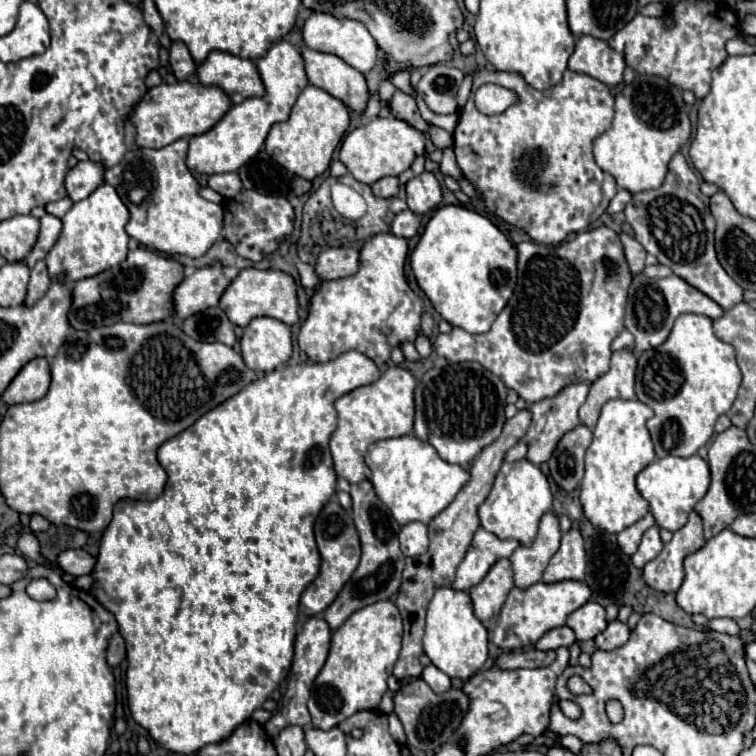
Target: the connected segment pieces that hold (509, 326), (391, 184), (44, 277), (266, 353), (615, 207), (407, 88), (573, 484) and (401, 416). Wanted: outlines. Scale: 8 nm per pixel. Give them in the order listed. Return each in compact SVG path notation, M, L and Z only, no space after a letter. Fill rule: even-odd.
M596 227L578 233L572 241L562 245L520 243L518 247L518 283L506 309L496 317L488 333L472 335L460 327L450 333L440 333L434 349L440 357L452 363L478 361L484 369L498 375L508 389L514 389L528 405L546 397L558 395L566 385L592 383L610 367L610 343L624 329L626 293L632 281L628 261L622 253L618 233L608 227Z
M384 177L380 181L376 181L372 185L372 191L376 197L382 197L382 199L390 199L390 197L396 197L398 191L400 191L400 183L398 183L398 177Z
M38 261L38 263L34 265L34 269L30 271L28 295L26 295L24 305L26 305L26 307L32 307L38 299L42 299L42 297L46 295L48 287L50 287L50 275L48 275L46 263L44 263L44 261Z
M256 317L240 339L242 357L256 373L270 373L292 357L290 327L272 317Z
M618 189L618 193L614 195L614 199L610 201L610 207L608 207L608 213L618 213L618 211L624 211L626 203L630 201L630 193L626 189Z
M410 73L396 75L396 77L392 79L392 83L394 83L394 87L396 87L396 89L400 89L400 91L404 91L404 93L412 95L412 97L416 97L416 89L414 89L414 87L412 87L412 83L410 83Z
M578 425L566 433L554 449L548 467L554 483L564 491L574 491L584 475L584 453L592 441L592 431L586 425Z
M392 365L382 373L378 381L350 391L334 403L334 409L338 413L338 427L330 437L330 451L332 451L334 471L338 477L346 479L348 483L370 479L370 469L364 465L362 459L366 449L376 441L412 433L414 387L416 387L416 379L410 375L410 371Z

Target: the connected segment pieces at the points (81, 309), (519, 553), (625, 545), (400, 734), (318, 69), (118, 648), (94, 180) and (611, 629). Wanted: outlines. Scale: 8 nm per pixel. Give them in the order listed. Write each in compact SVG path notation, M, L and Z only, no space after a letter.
M146 247L128 253L128 259L114 269L102 271L94 277L76 281L72 285L72 307L68 321L72 329L86 329L114 325L116 321L128 323L154 323L172 317L172 291L184 277L184 267Z
M546 513L540 521L538 537L530 547L520 545L510 561L514 567L514 581L518 589L528 589L530 585L542 581L542 573L550 557L560 547L560 525L554 513Z
M648 513L640 521L636 521L634 525L626 527L624 531L620 531L618 533L618 547L622 549L622 553L626 553L626 555L632 557L636 553L638 545L640 545L640 539L642 539L644 531L648 527L652 527L652 525L654 525L654 517L652 517L652 513Z
M394 713L388 714L389 732L392 737L400 744L406 743L406 734L402 723Z
M308 47L300 49L306 61L306 73L314 87L324 89L332 97L340 99L352 113L364 115L370 91L366 79L360 71L346 65L340 57L330 53L312 51Z
M114 633L114 635L110 637L108 649L106 649L108 665L110 665L110 667L116 667L124 657L126 657L126 645L124 645L124 639L122 639L120 633Z
M80 161L70 173L66 175L66 189L72 201L86 199L98 185L104 183L106 165L100 161Z
M618 619L608 623L608 627L596 635L594 643L596 643L596 649L602 649L602 651L612 651L612 649L618 649L620 645L624 645L630 637L630 629L628 625L620 623Z

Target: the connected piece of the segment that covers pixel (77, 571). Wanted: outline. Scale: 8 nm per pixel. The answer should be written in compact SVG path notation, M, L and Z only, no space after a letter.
M82 549L62 551L62 553L58 555L58 559L56 559L56 567L60 567L64 573L70 573L70 575L74 575L74 577L92 573L94 563L96 563L96 559L94 559L90 553L82 551Z

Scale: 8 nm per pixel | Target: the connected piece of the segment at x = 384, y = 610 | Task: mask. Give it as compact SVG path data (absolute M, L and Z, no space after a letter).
M378 601L356 613L332 635L330 655L320 675L314 681L308 711L316 729L332 729L350 715L364 709L380 709L380 699L386 693L386 679L392 675L400 653L402 617L392 601Z

